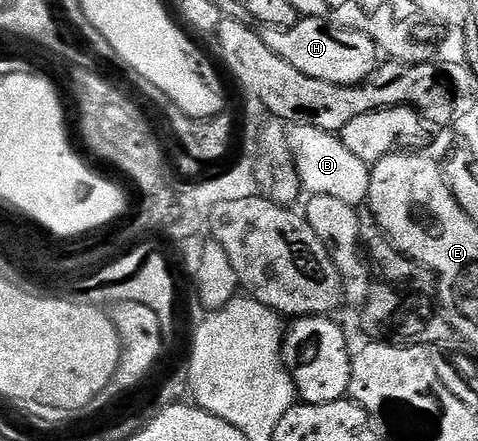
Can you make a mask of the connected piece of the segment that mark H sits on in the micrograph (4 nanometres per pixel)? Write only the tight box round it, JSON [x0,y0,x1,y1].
[261,17,380,86]

